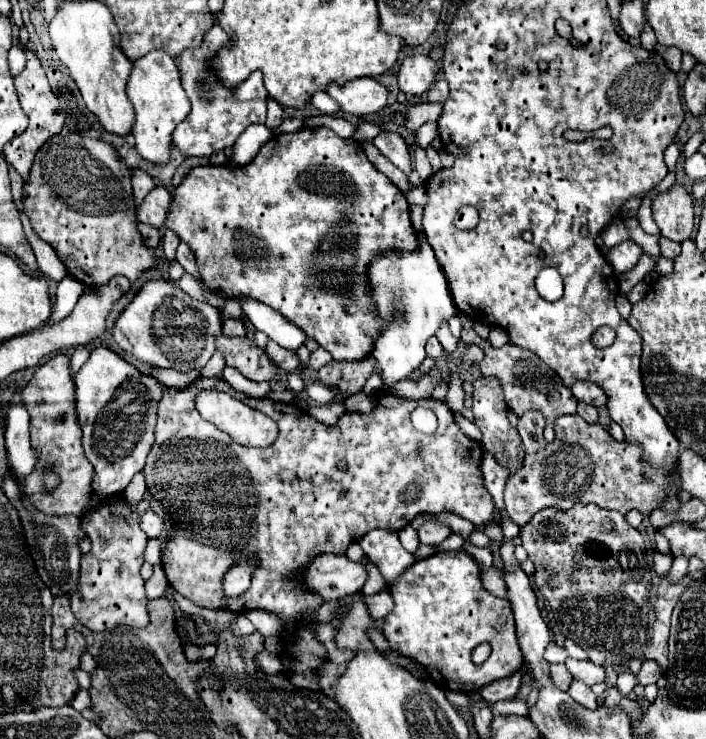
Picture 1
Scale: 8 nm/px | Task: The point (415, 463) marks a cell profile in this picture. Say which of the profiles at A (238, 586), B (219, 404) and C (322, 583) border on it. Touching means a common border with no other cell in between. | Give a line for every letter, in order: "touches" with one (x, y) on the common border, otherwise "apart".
A: touches (250, 577)
B: touches (243, 403)
C: touches (307, 567)

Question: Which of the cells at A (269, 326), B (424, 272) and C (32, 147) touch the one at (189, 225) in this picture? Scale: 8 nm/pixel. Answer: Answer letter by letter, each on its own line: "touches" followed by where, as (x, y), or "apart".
A: touches (276, 311)
B: touches (370, 287)
C: apart

